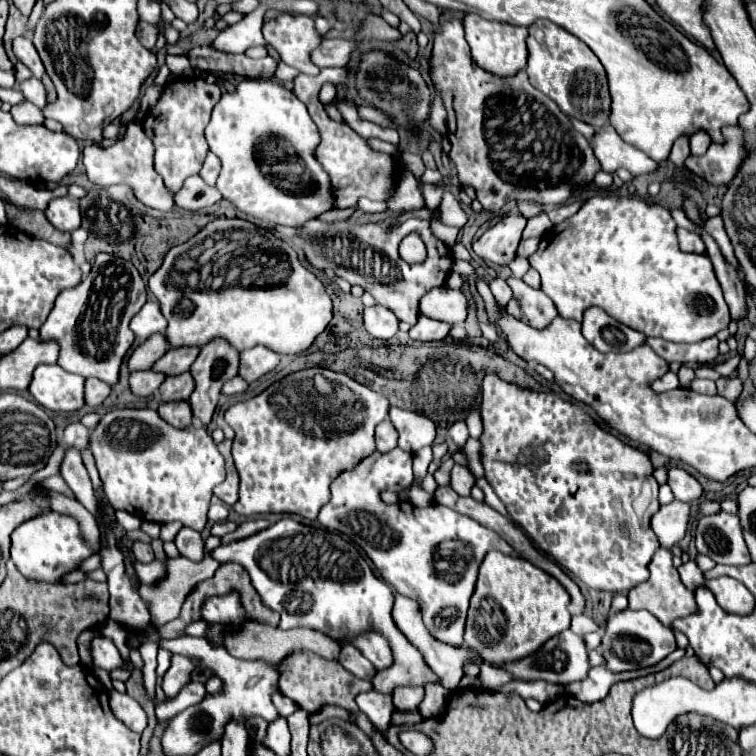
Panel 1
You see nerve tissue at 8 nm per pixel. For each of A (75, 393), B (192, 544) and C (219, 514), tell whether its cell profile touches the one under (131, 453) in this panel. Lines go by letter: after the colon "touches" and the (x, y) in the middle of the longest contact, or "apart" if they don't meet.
A: apart
B: touches (192, 528)
C: touches (208, 509)

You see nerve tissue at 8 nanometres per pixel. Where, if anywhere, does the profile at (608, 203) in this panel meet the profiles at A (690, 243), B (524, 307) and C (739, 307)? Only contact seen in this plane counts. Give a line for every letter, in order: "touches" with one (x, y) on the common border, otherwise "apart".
A: touches (680, 247)
B: touches (551, 300)
C: touches (720, 286)

